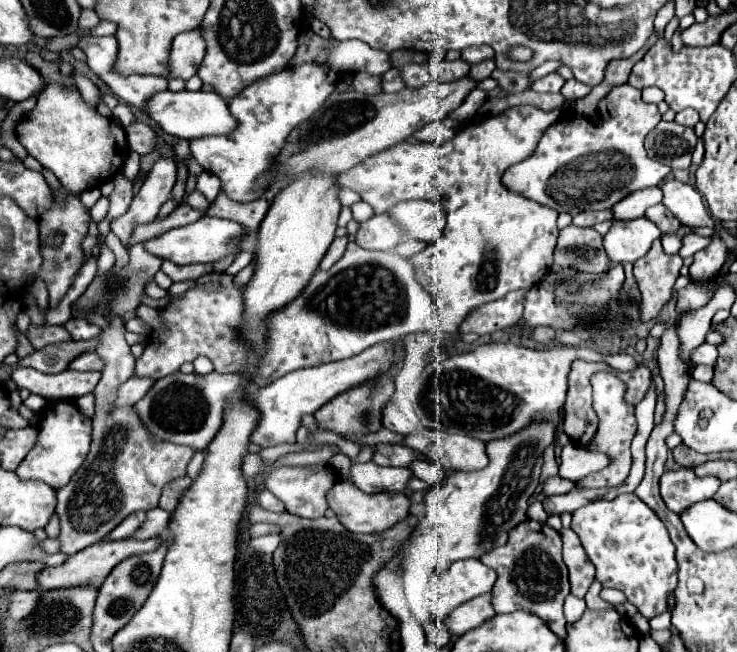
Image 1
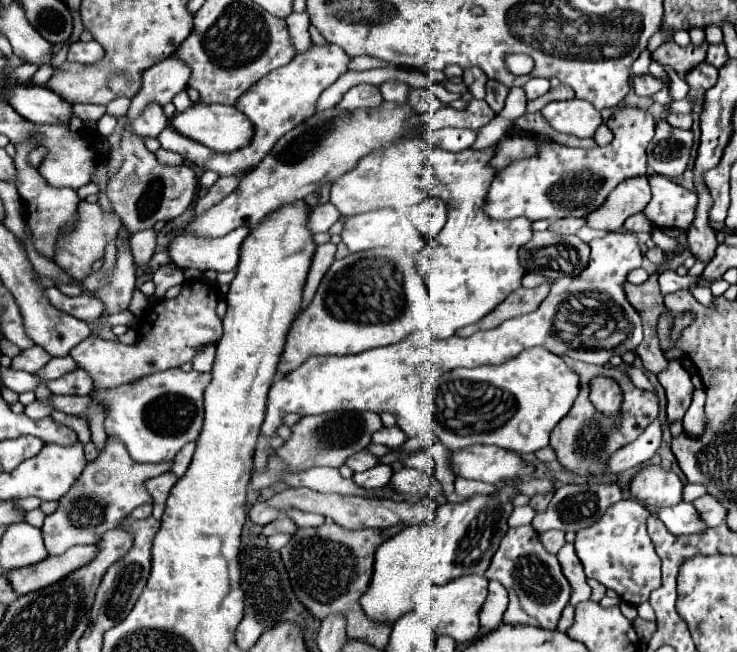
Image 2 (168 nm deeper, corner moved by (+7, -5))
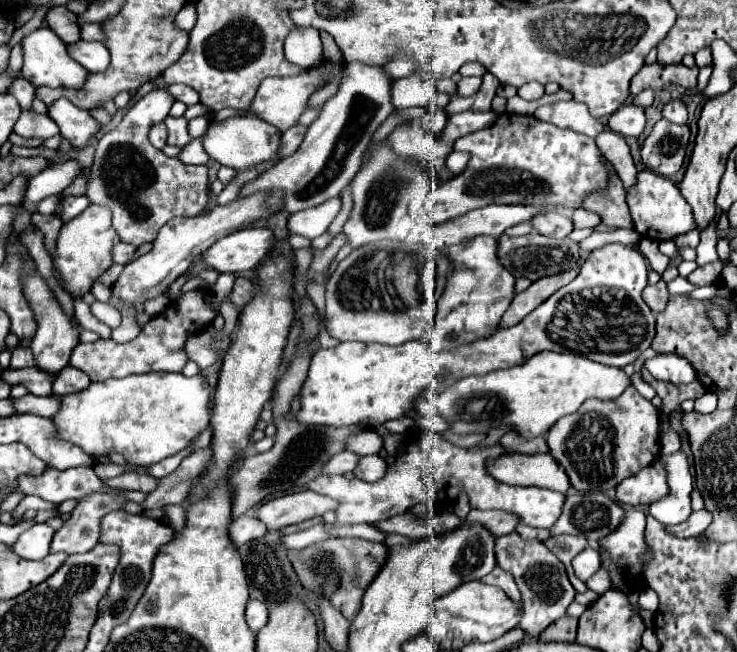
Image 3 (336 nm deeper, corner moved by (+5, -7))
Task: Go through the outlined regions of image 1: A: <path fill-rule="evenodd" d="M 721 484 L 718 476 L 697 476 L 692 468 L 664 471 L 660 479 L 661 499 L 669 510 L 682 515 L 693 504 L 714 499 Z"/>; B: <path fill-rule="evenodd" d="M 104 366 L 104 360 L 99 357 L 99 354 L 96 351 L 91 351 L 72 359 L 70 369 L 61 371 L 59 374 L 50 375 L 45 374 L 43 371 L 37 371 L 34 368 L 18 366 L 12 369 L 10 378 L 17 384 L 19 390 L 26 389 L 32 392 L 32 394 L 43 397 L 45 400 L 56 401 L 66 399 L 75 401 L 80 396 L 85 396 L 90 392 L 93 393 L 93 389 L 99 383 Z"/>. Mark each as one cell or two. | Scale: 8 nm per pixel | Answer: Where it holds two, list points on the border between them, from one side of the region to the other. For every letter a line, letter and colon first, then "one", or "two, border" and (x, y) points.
A: one
B: two, border (70, 369), (86, 370), (101, 371)

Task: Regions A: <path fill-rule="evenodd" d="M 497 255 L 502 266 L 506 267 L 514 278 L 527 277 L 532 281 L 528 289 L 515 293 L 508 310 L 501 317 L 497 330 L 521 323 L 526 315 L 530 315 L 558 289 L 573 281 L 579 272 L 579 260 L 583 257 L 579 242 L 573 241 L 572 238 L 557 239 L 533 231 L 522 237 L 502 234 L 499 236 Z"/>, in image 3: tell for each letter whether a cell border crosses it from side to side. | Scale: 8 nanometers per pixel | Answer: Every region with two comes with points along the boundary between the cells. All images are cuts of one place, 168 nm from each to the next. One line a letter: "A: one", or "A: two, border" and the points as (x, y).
A: two, border (578, 268), (541, 276), (532, 282)

